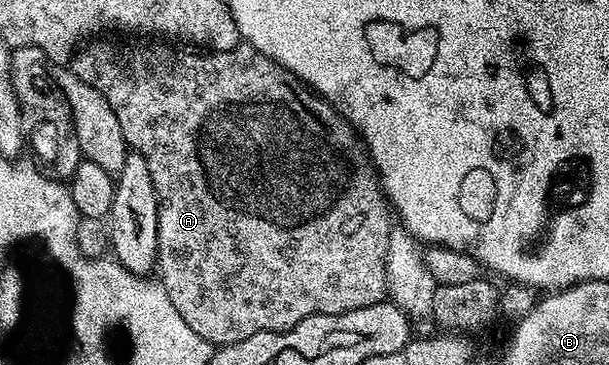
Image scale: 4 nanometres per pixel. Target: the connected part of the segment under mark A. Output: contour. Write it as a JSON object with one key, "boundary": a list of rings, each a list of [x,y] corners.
{"boundary":[[[241,43],[235,49],[220,53],[187,52],[191,53],[178,53],[175,49],[159,49],[154,53],[151,49],[126,49],[123,45],[91,45],[88,49],[80,48],[69,62],[70,69],[81,80],[89,83],[97,91],[101,91],[101,95],[109,103],[109,107],[113,107],[113,115],[117,115],[117,123],[121,123],[121,135],[125,135],[128,146],[134,152],[140,153],[145,159],[145,163],[149,163],[149,175],[153,175],[153,191],[157,191],[157,239],[159,240],[157,274],[159,273],[160,277],[158,280],[169,295],[173,307],[177,307],[181,319],[185,319],[185,323],[189,323],[189,327],[193,327],[193,331],[197,331],[197,335],[201,335],[201,339],[205,339],[212,347],[222,347],[237,343],[241,339],[249,339],[249,335],[257,335],[261,331],[280,333],[286,329],[292,329],[294,325],[301,323],[301,319],[309,319],[318,313],[337,315],[345,311],[357,311],[361,307],[380,304],[387,297],[387,248],[389,247],[389,235],[393,228],[393,222],[391,222],[391,217],[393,221],[393,210],[387,196],[383,194],[379,174],[376,173],[375,167],[371,163],[366,145],[355,132],[355,126],[350,125],[328,101],[324,101],[322,97],[312,92],[295,74],[290,73],[287,69],[282,69],[277,62],[261,55],[261,51],[257,51],[251,45]]]}

